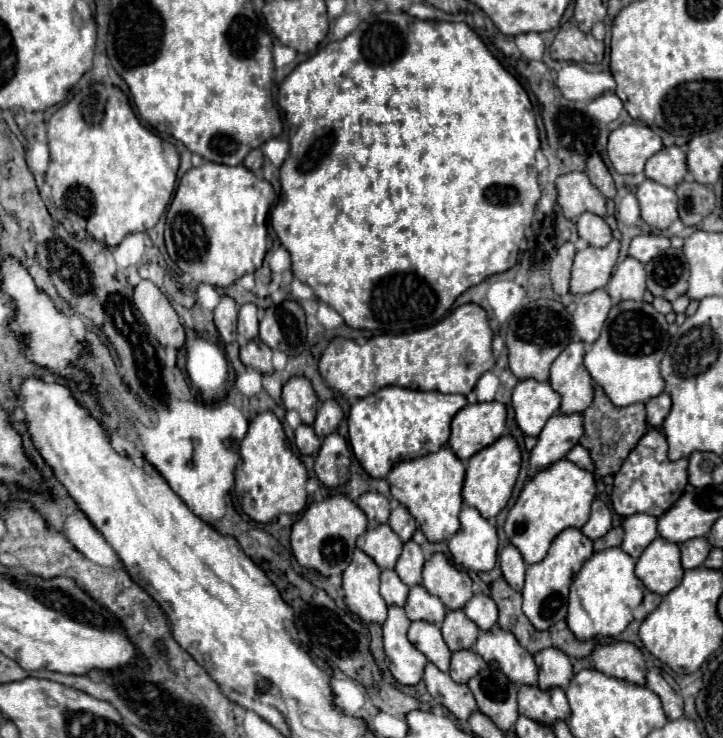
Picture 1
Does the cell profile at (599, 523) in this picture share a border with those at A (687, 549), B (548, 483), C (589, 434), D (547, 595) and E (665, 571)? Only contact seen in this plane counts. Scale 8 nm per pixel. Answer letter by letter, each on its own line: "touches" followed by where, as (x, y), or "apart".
A: apart
B: touches (589, 514)
C: apart
D: touches (585, 535)
E: apart

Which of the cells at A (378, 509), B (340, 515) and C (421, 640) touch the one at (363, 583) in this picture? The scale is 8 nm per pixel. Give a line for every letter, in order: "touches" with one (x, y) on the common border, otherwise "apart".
A: apart
B: touches (349, 562)
C: apart

